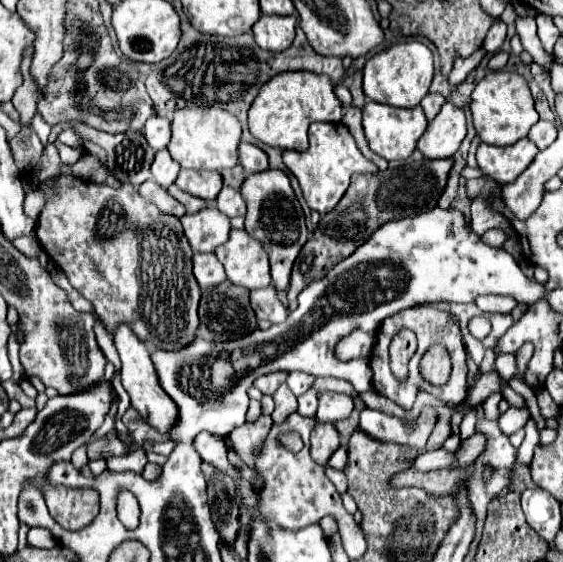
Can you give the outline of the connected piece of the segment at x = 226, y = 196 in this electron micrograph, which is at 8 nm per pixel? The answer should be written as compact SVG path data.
M224 186L216 198L216 208L220 212L224 212L226 216L244 216L246 214L246 204L240 196L238 190L230 188L230 186Z

